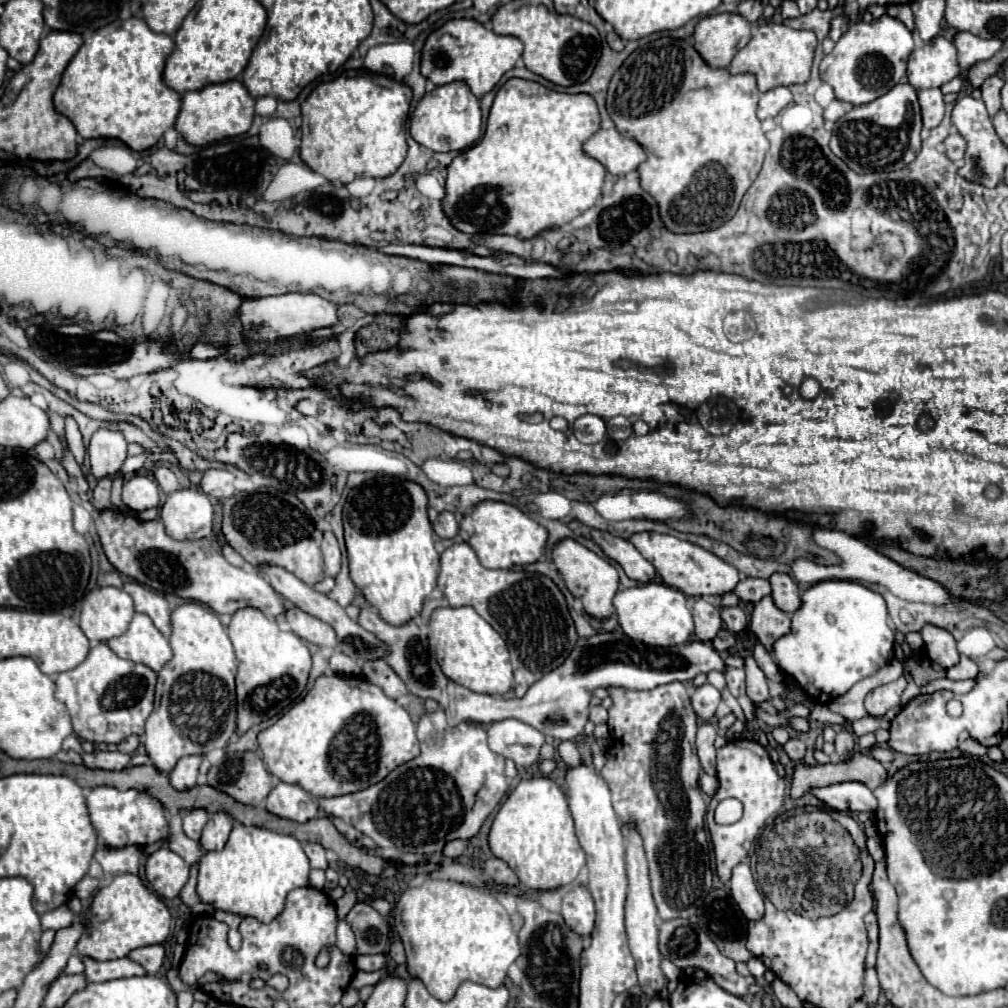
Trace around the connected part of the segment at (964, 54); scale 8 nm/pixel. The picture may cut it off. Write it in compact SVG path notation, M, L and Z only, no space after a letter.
M956 33L954 45L958 49L958 67L960 77L970 71L980 61L988 61L996 51L1000 51L1000 39L980 39L972 33Z

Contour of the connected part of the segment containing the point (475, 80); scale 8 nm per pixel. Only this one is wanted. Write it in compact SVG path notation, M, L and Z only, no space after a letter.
M452 19L428 35L422 49L420 71L434 85L464 81L472 93L482 99L510 71L522 55L522 41L516 37L496 35L474 19Z

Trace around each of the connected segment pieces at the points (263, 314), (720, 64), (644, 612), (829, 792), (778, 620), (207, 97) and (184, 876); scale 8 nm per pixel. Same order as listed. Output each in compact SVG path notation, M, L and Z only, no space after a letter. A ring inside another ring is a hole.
M286 293L278 297L246 299L240 309L240 319L244 325L244 335L257 342L268 343L279 338L298 340L322 327L332 327L338 323L338 305L320 297L316 293ZM252 325L260 325L260 331L252 331Z
M738 13L704 17L694 29L694 49L712 69L726 69L748 41L750 25Z
M640 583L630 589L622 589L614 597L614 607L622 631L650 647L672 647L686 643L694 633L692 613L686 607L686 597L676 587L664 583Z
M836 783L814 789L814 795L838 811L874 811L876 797L862 783Z
M762 597L752 611L750 629L758 637L758 641L770 651L772 643L782 635L790 633L790 615L778 609L772 597Z
M226 81L182 95L182 109L176 119L176 131L184 137L186 143L202 147L246 133L252 125L252 119L254 99L250 97L250 93L246 93L246 87L240 81Z
M168 847L158 849L146 861L146 879L162 899L178 897L188 881L188 871L190 865Z

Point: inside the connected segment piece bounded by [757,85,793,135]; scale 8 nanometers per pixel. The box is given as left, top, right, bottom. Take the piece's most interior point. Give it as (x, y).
(772, 102)

